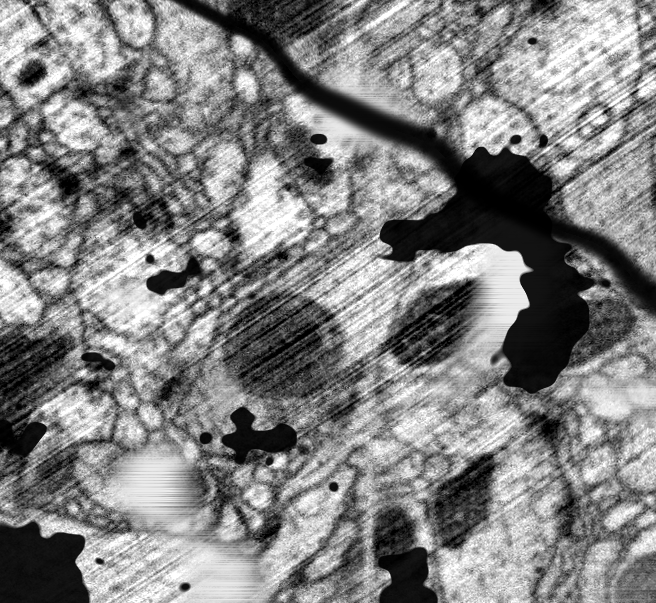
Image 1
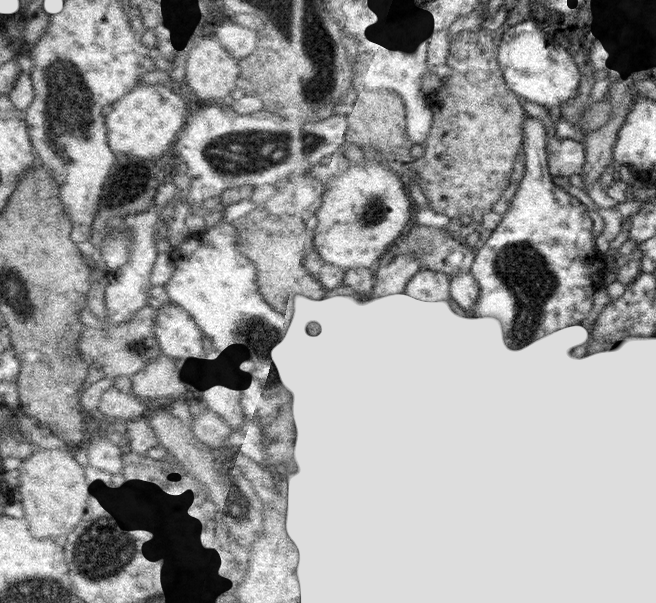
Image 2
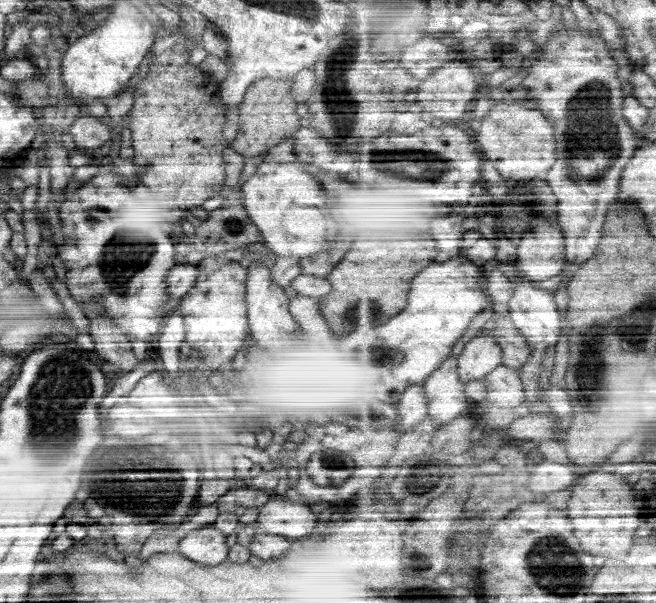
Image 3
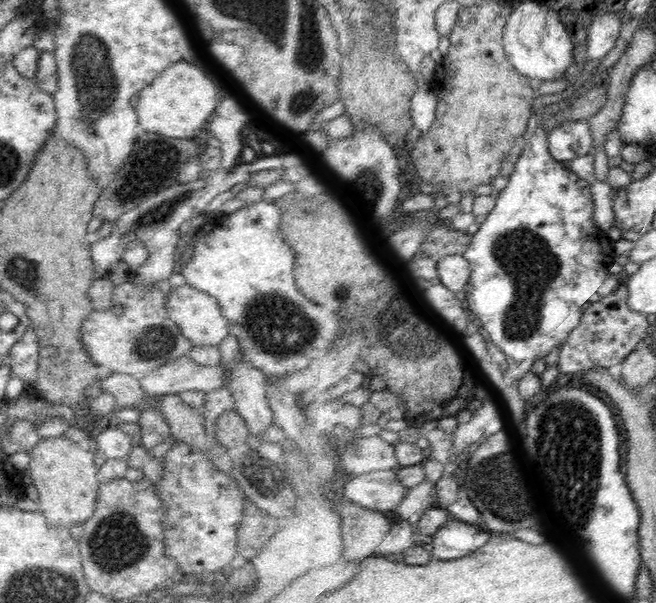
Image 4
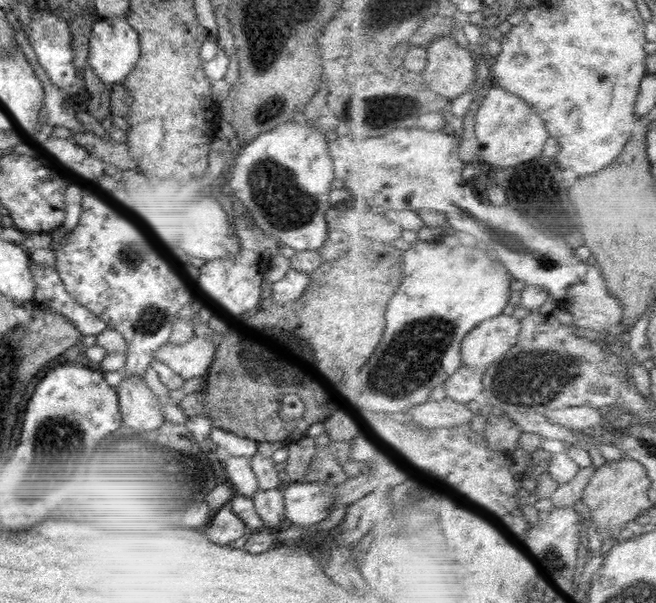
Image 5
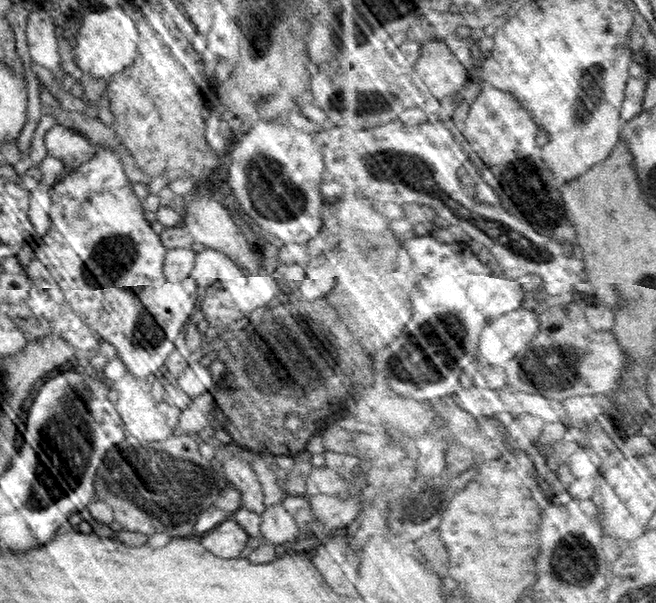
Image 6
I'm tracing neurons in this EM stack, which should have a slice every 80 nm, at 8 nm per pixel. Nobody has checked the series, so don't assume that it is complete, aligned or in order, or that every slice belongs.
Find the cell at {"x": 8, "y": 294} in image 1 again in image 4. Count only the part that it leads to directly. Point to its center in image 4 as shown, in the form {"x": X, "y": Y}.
{"x": 655, "y": 279}

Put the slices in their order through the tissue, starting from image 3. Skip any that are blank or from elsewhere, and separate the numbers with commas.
3, 2, 4, 6, 5, 1

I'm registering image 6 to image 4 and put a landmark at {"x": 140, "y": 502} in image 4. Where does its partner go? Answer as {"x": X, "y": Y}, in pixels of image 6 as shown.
{"x": 551, "y": 523}

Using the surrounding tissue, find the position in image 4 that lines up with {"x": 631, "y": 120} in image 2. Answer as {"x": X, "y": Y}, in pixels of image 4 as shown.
{"x": 635, "y": 100}

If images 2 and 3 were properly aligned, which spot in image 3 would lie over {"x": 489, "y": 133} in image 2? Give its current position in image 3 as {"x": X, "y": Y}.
{"x": 161, "y": 118}

